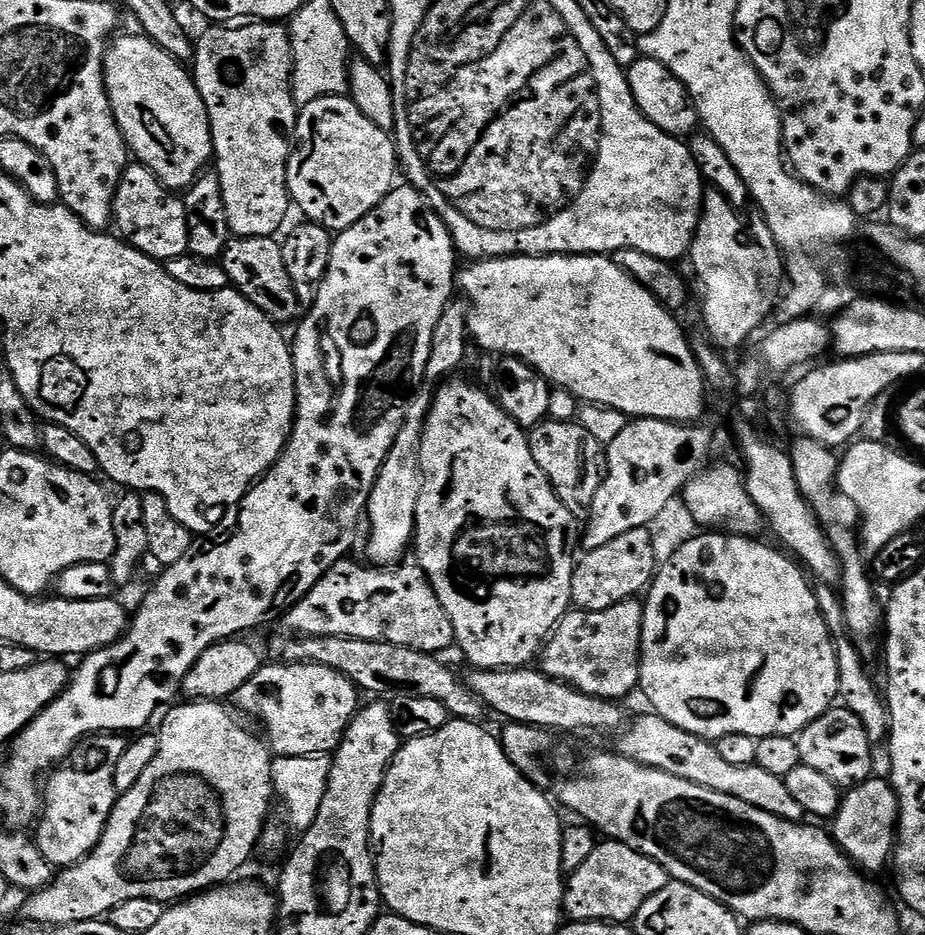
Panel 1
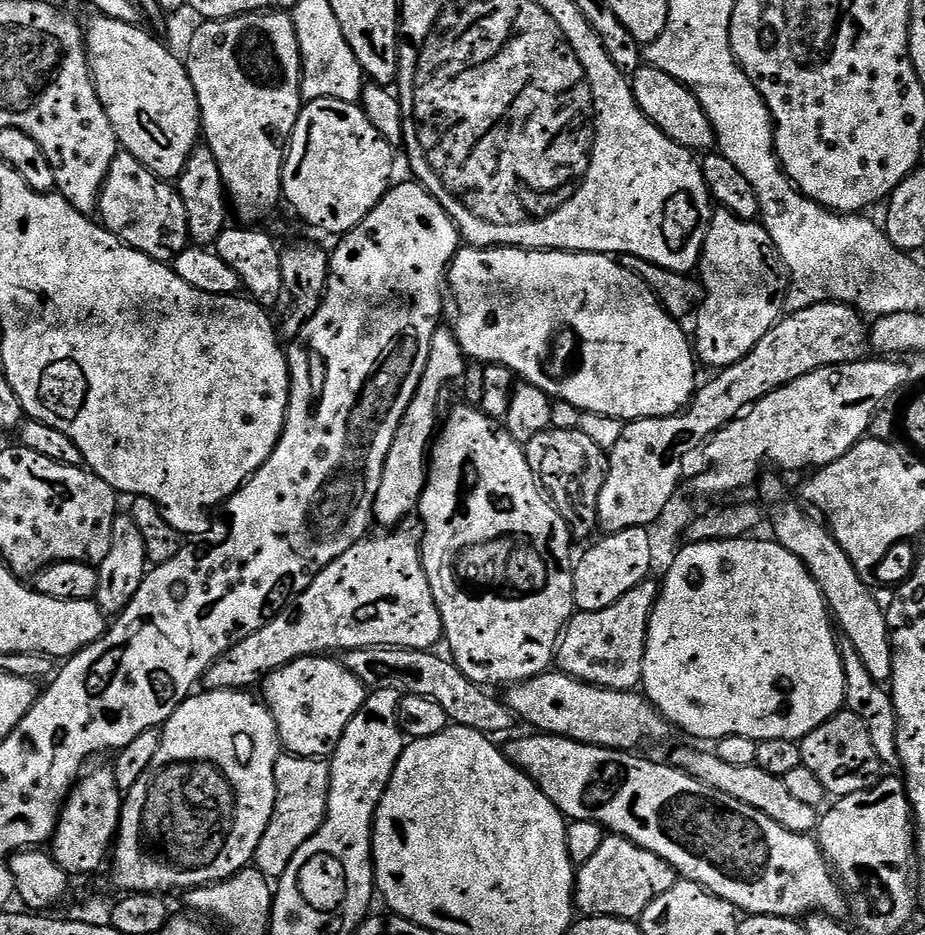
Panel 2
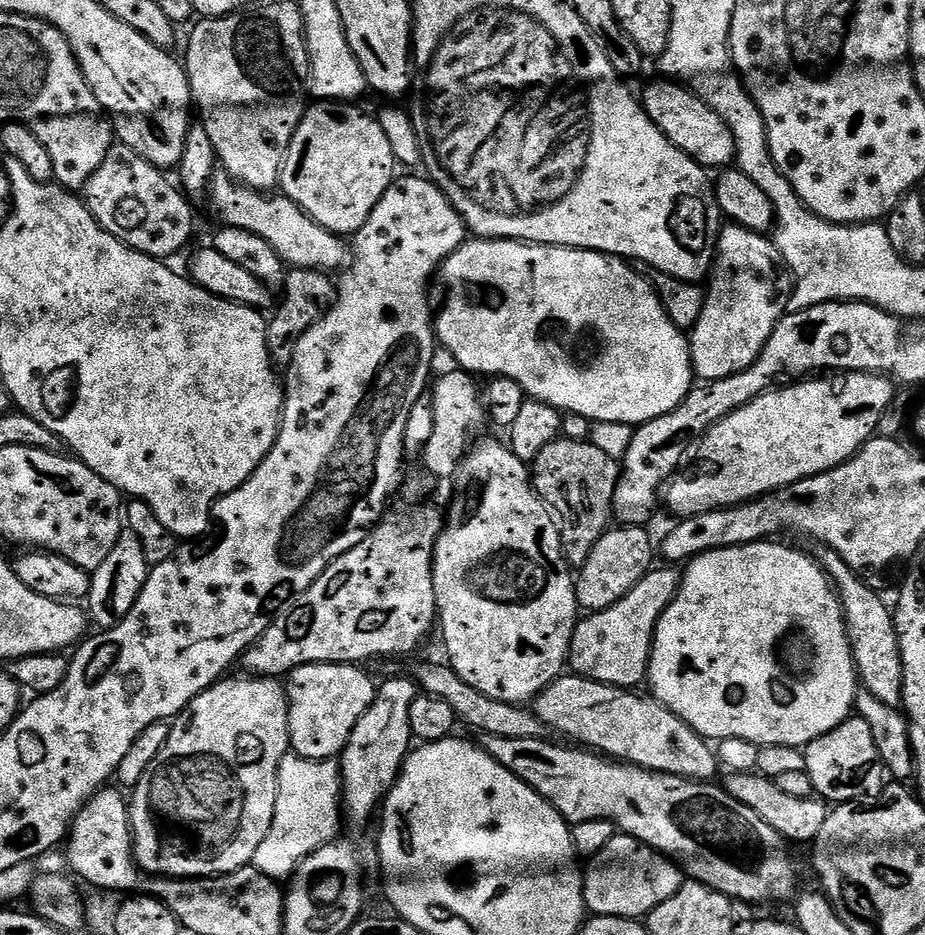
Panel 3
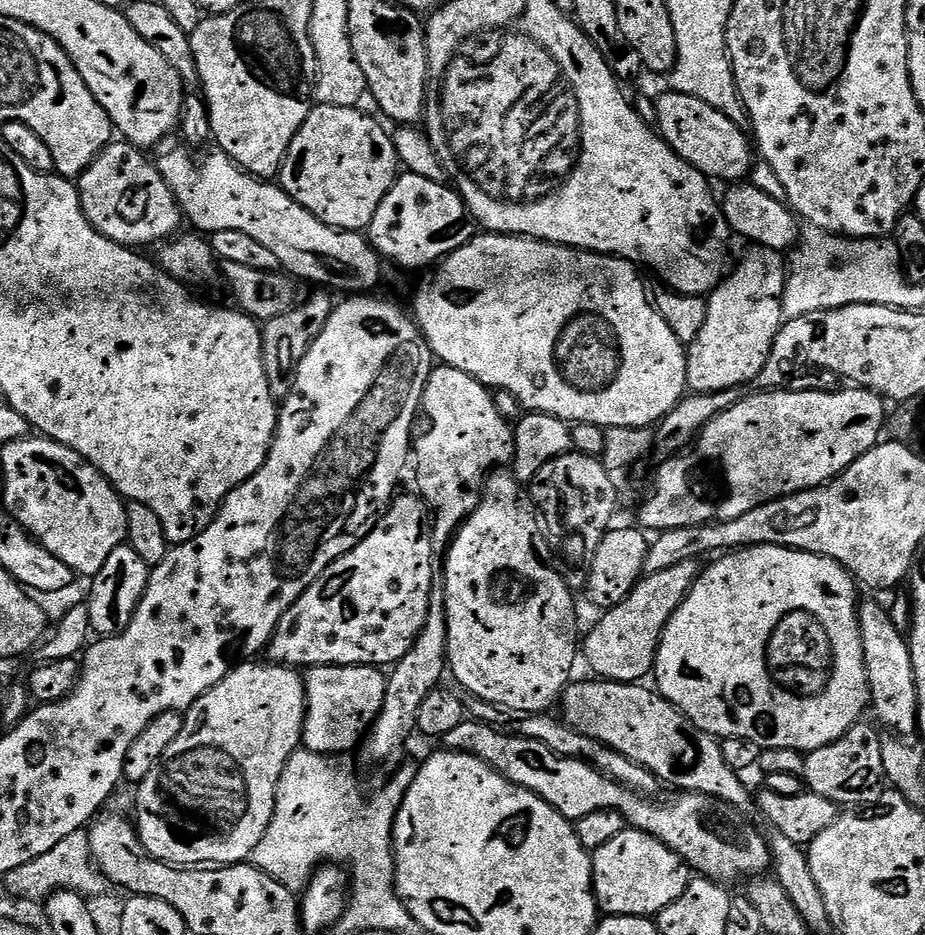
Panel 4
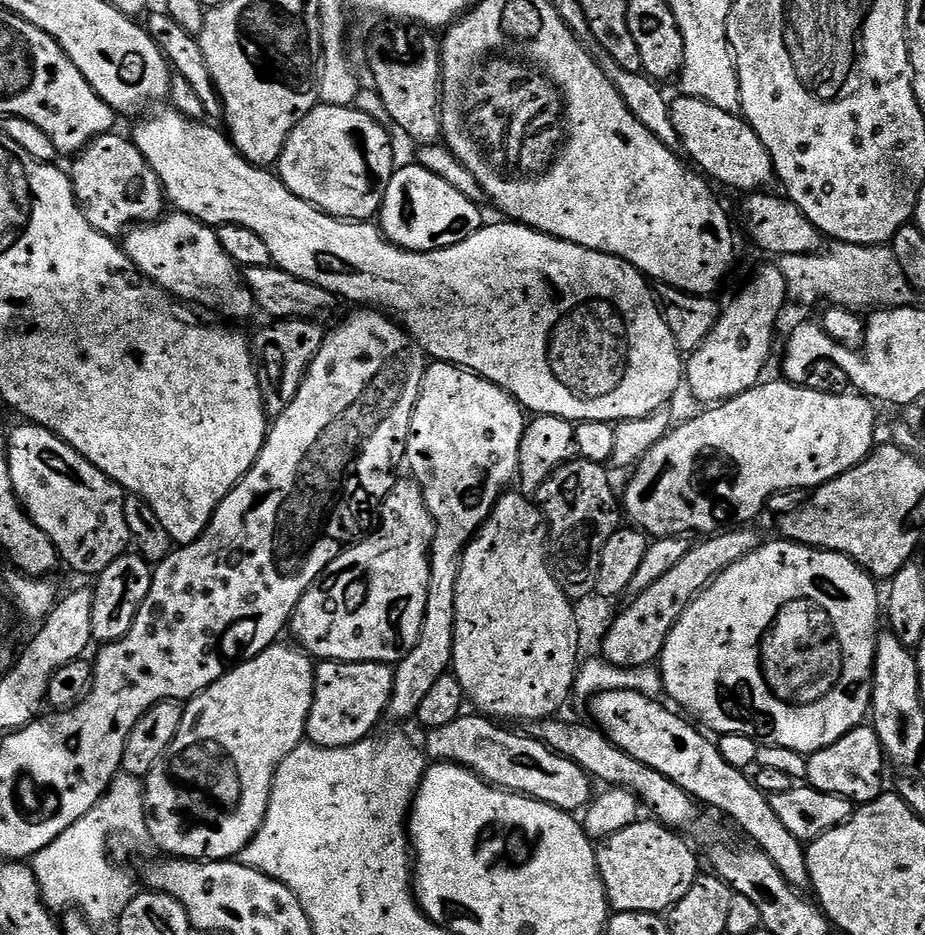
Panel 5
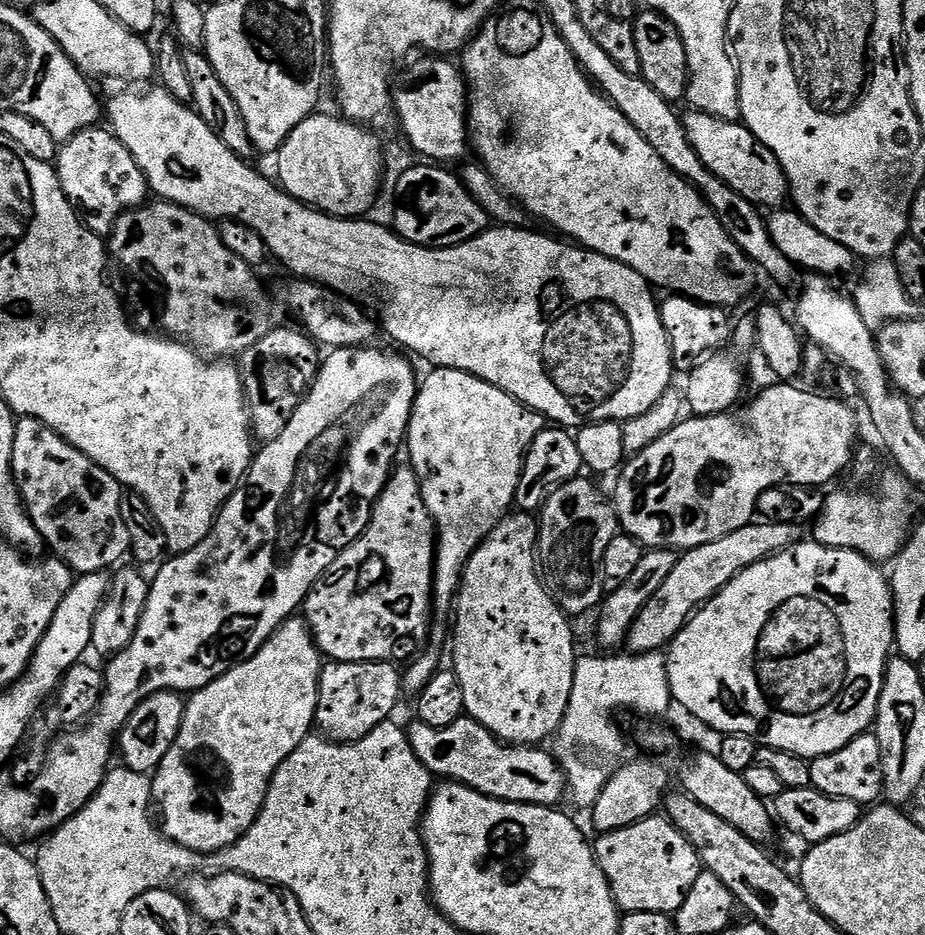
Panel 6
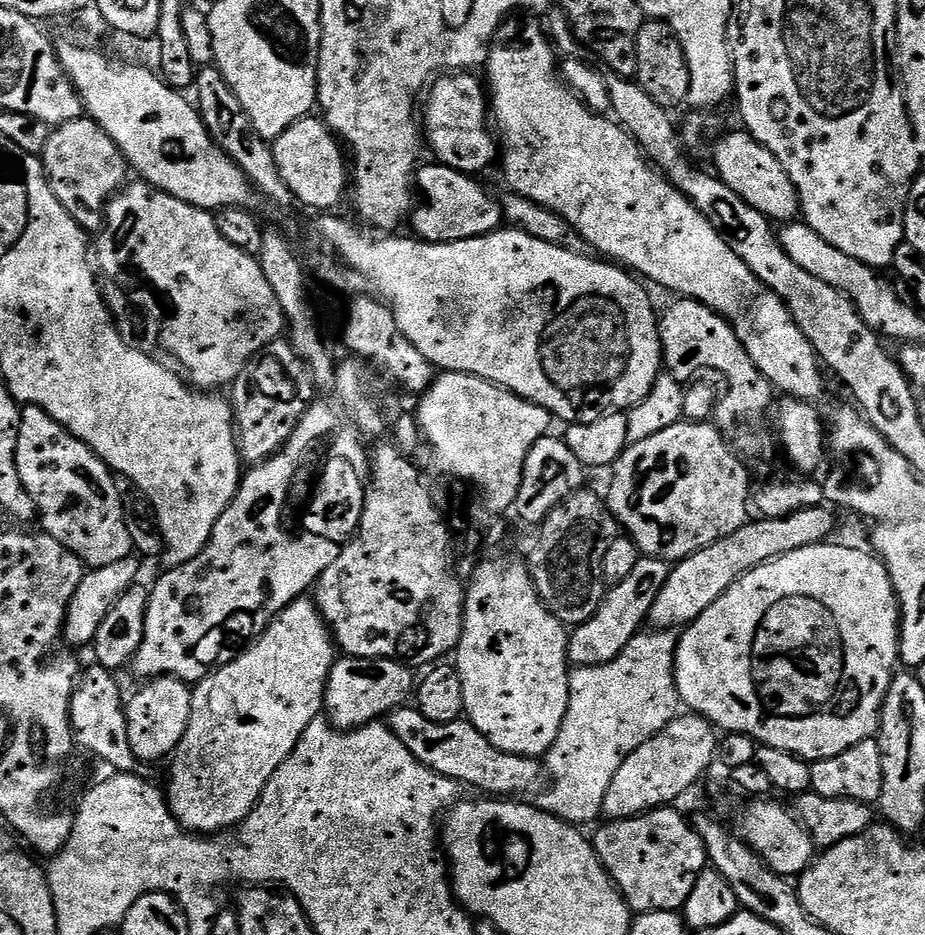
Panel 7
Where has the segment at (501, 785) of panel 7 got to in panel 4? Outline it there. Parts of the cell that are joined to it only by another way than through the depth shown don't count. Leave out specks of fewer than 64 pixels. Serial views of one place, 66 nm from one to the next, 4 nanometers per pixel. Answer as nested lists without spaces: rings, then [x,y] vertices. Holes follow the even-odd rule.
[[[466,718],[458,726],[454,726],[454,730],[450,730],[450,734],[442,737],[442,744],[445,749],[453,752],[465,752],[471,756],[477,756],[479,760],[485,760],[495,772],[502,773],[510,782],[542,797],[549,806],[557,808],[567,820],[575,822],[595,812],[609,810],[620,812],[631,827],[642,830],[646,834],[658,838],[666,846],[670,846],[680,855],[689,869],[701,877],[717,882],[760,878],[767,873],[764,871],[769,871],[772,863],[772,854],[768,850],[765,833],[760,833],[744,817],[745,813],[741,809],[713,796],[707,796],[701,792],[680,792],[672,794],[676,796],[670,797],[669,800],[649,798],[647,795],[636,792],[633,788],[627,788],[625,784],[619,784],[617,780],[611,780],[609,776],[603,776],[597,768],[592,768],[586,762],[554,754],[554,750],[542,746],[542,742],[527,740],[521,736],[512,736],[508,732],[499,732],[497,728],[491,728],[481,720],[471,718]]]

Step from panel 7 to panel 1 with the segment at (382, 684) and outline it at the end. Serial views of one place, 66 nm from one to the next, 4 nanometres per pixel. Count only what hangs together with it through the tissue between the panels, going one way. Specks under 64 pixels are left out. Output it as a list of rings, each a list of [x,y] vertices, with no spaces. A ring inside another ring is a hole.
[[[268,662],[258,669],[254,678],[250,678],[250,682],[246,682],[246,686],[242,686],[242,690],[236,692],[234,704],[237,704],[235,707],[245,717],[257,716],[260,719],[266,743],[276,756],[315,756],[335,753],[336,747],[342,742],[344,732],[348,729],[348,724],[358,711],[356,696],[358,697],[356,685],[350,678],[338,674],[338,670],[313,664]]]

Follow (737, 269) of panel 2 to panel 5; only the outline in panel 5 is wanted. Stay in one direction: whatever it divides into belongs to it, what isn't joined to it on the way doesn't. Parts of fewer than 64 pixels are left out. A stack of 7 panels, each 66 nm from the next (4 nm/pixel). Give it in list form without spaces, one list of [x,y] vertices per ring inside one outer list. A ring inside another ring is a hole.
[[[772,263],[758,269],[752,281],[728,305],[723,305],[708,337],[686,360],[686,388],[692,391],[694,399],[701,400],[704,406],[715,406],[761,383],[764,363],[772,352],[776,319],[787,300],[786,278]]]

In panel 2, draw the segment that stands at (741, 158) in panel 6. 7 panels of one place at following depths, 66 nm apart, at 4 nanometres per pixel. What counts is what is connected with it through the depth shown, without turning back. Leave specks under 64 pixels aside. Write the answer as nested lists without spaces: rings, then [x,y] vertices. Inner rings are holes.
[[[642,66],[631,73],[630,83],[642,114],[646,114],[646,118],[650,118],[650,122],[654,122],[654,126],[658,126],[658,130],[662,130],[662,134],[666,134],[666,138],[673,140],[681,149],[693,148],[700,152],[696,154],[704,154],[717,143],[716,131],[712,128],[706,110],[698,102],[695,92],[685,84],[651,66]]]

